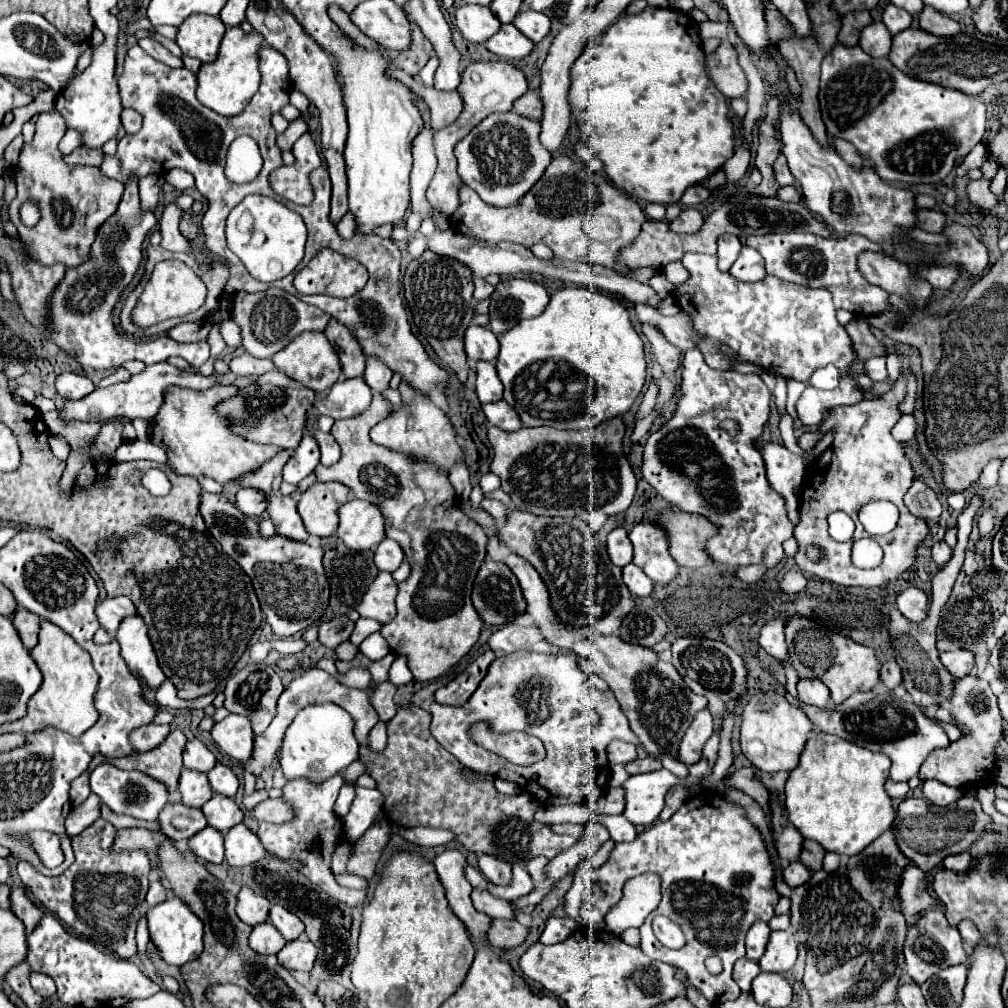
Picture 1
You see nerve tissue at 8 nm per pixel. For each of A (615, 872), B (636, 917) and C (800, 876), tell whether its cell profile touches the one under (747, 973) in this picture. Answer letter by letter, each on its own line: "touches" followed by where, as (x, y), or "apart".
A: touches (733, 978)
B: apart
C: apart

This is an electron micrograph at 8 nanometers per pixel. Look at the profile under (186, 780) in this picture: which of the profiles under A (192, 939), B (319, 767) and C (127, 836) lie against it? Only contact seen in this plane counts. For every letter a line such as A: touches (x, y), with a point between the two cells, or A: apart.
A: apart
B: apart
C: apart

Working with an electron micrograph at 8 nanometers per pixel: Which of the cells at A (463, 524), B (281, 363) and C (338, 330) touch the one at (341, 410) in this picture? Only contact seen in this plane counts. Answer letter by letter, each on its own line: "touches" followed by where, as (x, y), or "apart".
A: touches (360, 413)
B: touches (333, 384)
C: touches (353, 377)

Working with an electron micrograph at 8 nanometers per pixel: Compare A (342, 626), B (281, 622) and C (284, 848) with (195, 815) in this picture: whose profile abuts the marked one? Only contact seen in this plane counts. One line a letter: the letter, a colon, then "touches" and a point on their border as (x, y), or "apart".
A: apart
B: apart
C: apart

